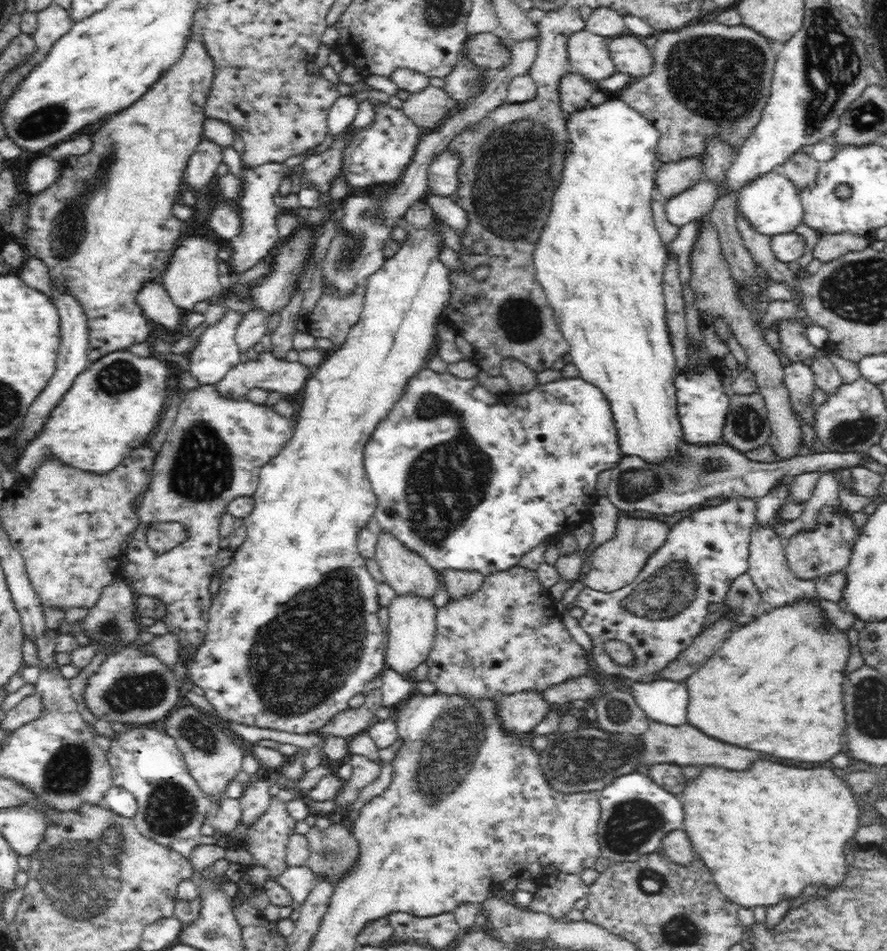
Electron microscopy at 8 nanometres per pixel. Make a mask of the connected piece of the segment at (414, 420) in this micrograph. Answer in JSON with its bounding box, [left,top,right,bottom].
[364,369,623,576]

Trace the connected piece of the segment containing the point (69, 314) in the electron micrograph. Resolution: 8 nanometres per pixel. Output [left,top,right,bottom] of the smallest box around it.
[13,284,90,453]

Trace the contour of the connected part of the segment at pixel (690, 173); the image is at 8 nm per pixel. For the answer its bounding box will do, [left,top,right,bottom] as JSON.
[654,159,704,202]

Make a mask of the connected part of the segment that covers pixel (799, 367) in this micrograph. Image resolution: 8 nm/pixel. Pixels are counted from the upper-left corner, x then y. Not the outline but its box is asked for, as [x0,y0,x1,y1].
[783,361,814,416]

